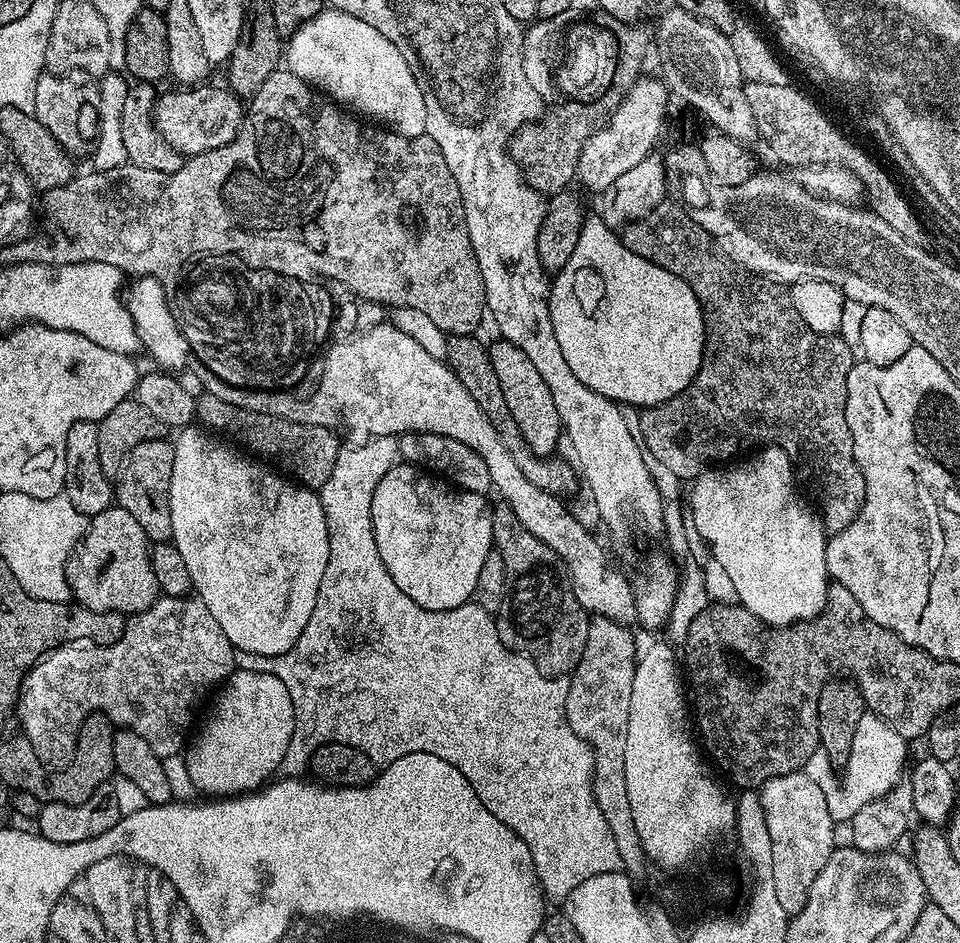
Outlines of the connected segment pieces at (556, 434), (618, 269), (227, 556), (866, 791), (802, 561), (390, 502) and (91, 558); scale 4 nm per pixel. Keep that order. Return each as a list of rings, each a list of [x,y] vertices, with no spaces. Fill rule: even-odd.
[[[496,338],[488,348],[490,366],[494,366],[494,374],[498,374],[498,386],[502,386],[502,398],[506,398],[506,406],[510,406],[510,414],[514,422],[518,422],[518,430],[530,446],[530,450],[539,456],[551,457],[552,452],[562,444],[562,429],[558,410],[554,407],[554,397],[550,395],[550,389],[546,387],[546,381],[542,374],[538,374],[534,362],[514,346],[514,342],[503,338]]]
[[[599,214],[585,215],[582,234],[578,234],[578,246],[574,246],[574,254],[570,254],[570,262],[566,262],[566,266],[562,266],[562,270],[555,273],[551,281],[548,309],[550,310],[550,322],[554,326],[554,338],[558,338],[558,346],[562,349],[570,370],[574,370],[574,378],[590,386],[590,390],[594,390],[608,400],[616,401],[621,406],[633,404],[636,410],[643,410],[653,408],[656,404],[664,404],[682,390],[686,390],[686,386],[690,386],[690,382],[698,374],[704,357],[704,315],[694,290],[686,281],[678,278],[678,274],[670,274],[670,270],[662,270],[654,266],[654,262],[646,258],[638,258],[638,254],[634,254],[634,250],[624,245],[617,231],[608,227]]]
[[[189,426],[179,429],[174,443],[174,474],[170,478],[170,522],[172,523],[171,543],[176,545],[178,554],[182,554],[186,562],[186,570],[190,570],[190,578],[195,595],[214,614],[214,622],[222,626],[222,634],[230,638],[237,652],[249,652],[259,656],[281,656],[286,654],[298,642],[302,630],[306,630],[306,622],[310,622],[310,614],[314,614],[314,602],[318,602],[318,586],[322,586],[322,574],[326,574],[326,562],[330,558],[330,538],[326,526],[326,514],[322,510],[319,495],[313,489],[305,488],[291,479],[285,478],[279,471],[255,464],[235,452],[231,443],[217,438],[211,431],[200,426]]]
[[[865,714],[854,730],[854,742],[850,746],[850,758],[842,765],[844,777],[840,784],[832,780],[826,784],[828,809],[833,821],[848,822],[860,807],[884,796],[905,775],[904,759],[908,756],[909,741],[901,738],[880,716]]]
[[[764,446],[759,450],[753,451],[749,456],[752,456],[749,460],[740,458],[727,466],[709,467],[701,472],[695,480],[691,481],[692,507],[690,507],[690,513],[694,518],[695,525],[698,526],[698,534],[701,535],[701,538],[707,544],[707,551],[710,553],[710,556],[726,568],[727,577],[730,578],[730,582],[734,584],[734,589],[737,590],[737,601],[741,608],[750,610],[750,614],[754,614],[769,628],[787,628],[794,624],[802,624],[805,620],[812,620],[820,615],[820,611],[822,611],[828,601],[830,577],[828,567],[826,566],[826,546],[828,542],[824,531],[824,522],[814,511],[813,505],[807,499],[804,501],[800,497],[800,492],[796,489],[798,476],[794,471],[793,462],[782,449]]]
[[[397,462],[378,482],[372,499],[372,529],[378,554],[388,567],[390,577],[406,598],[413,599],[426,610],[454,610],[469,603],[476,595],[478,573],[486,562],[486,554],[494,550],[491,527],[476,512],[487,513],[489,497],[478,492],[453,490],[435,475],[421,470],[414,464]]]
[[[113,506],[87,521],[84,537],[69,556],[64,573],[75,603],[95,612],[135,614],[146,610],[161,595],[150,564],[148,535],[126,510]]]

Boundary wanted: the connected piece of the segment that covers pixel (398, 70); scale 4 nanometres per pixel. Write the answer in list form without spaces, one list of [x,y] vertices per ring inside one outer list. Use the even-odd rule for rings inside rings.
[[[328,6],[310,18],[310,22],[287,37],[286,67],[337,105],[385,129],[406,138],[426,133],[426,102],[406,58],[398,54],[394,42],[382,38],[374,26],[362,22],[362,18],[354,18],[354,14]]]

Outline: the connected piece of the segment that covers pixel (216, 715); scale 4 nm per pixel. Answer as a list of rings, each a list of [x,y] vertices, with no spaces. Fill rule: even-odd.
[[[236,668],[215,693],[211,704],[212,713],[205,718],[204,725],[202,720],[199,725],[200,733],[198,728],[195,733],[196,741],[194,736],[184,756],[184,766],[188,771],[193,789],[197,793],[205,792],[203,795],[208,798],[231,798],[267,785],[280,772],[280,763],[286,754],[286,746],[290,746],[290,738],[294,734],[296,725],[294,702],[282,678],[278,678],[273,672]]]

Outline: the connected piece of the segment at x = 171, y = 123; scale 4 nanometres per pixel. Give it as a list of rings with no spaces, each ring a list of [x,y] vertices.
[[[192,86],[187,90],[176,90],[180,92],[168,92],[159,97],[156,101],[156,108],[152,112],[152,121],[156,124],[156,132],[166,144],[174,150],[178,150],[180,155],[187,158],[197,156],[206,150],[214,150],[218,146],[226,146],[238,134],[241,124],[244,123],[246,108],[242,105],[241,97],[227,87],[204,88],[208,86]]]

